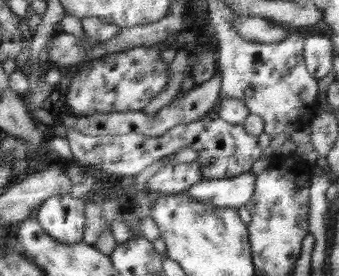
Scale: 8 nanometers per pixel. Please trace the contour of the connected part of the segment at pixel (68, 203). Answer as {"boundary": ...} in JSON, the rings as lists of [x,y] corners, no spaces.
{"boundary":[[[65,190],[47,198],[37,211],[39,225],[57,241],[75,244],[82,241],[85,229],[85,203]]]}

